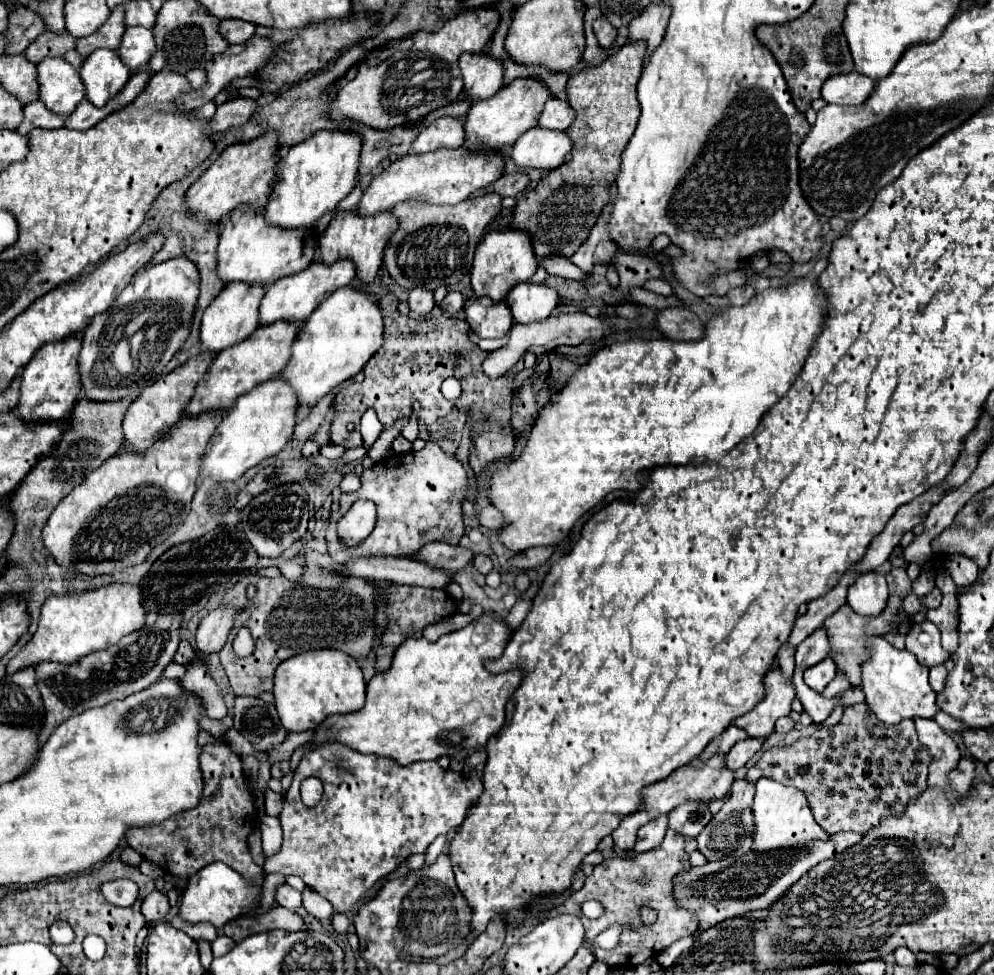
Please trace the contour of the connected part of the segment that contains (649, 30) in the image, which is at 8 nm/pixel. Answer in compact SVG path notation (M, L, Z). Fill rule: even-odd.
M648 5L644 9L642 15L638 15L636 19L632 19L630 27L628 27L628 39L630 41L646 41L648 43L648 51L644 57L644 65L648 65L650 55L656 51L656 47L660 45L664 31L666 31L666 23L668 23L670 11L668 7L660 5Z

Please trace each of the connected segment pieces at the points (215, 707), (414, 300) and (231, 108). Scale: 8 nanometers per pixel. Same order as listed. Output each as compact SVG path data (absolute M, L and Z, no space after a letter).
M200 663L188 665L188 671L180 679L180 683L184 683L184 687L188 691L194 691L196 695L200 695L204 699L204 707L208 711L208 717L218 719L218 721L222 717L226 717L227 707L222 703L222 695L204 665L200 665Z
M416 287L416 291L410 291L408 293L408 307L410 307L410 313L412 315L428 315L434 307L434 297L432 297L432 291L428 289L422 289L422 287Z
M238 97L228 103L218 105L216 115L212 117L212 129L210 131L226 131L236 125L244 125L250 121L250 117L260 109L260 103L256 99Z

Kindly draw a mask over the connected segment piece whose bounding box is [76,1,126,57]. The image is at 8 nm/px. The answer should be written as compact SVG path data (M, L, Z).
M120 3L112 15L108 17L108 21L94 33L94 35L88 35L88 37L80 37L78 43L76 43L76 51L82 55L82 57L88 57L90 53L94 53L96 49L112 49L116 51L120 41L122 41L122 35L126 31L126 23L124 23L124 3Z

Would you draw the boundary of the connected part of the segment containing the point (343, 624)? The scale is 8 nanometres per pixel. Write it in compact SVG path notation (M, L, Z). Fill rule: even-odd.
M306 565L306 573L304 573L304 579L292 583L288 581L286 577L260 577L256 573L252 575L246 575L242 581L238 581L226 595L224 595L224 603L236 603L236 607L240 607L240 619L236 621L234 629L230 631L228 635L228 643L222 647L220 651L220 661L224 665L224 671L230 679L230 685L234 689L236 695L248 695L248 697L258 697L260 693L264 691L272 691L272 685L274 685L274 671L276 667L298 655L298 653L304 653L304 651L310 651L310 649L340 649L352 657L366 657L370 651L372 651L372 645L374 645L374 639L376 639L376 621L374 621L374 615L376 615L376 587L362 579L362 577L338 577L338 575L332 575L328 571L322 571L320 567L316 565ZM248 585L254 585L258 589L258 597L256 597L256 603L252 605L244 595L246 595L246 587ZM240 627L248 627L254 641L256 641L256 649L252 653L254 661L242 661L234 655L232 651L232 641L238 633Z

